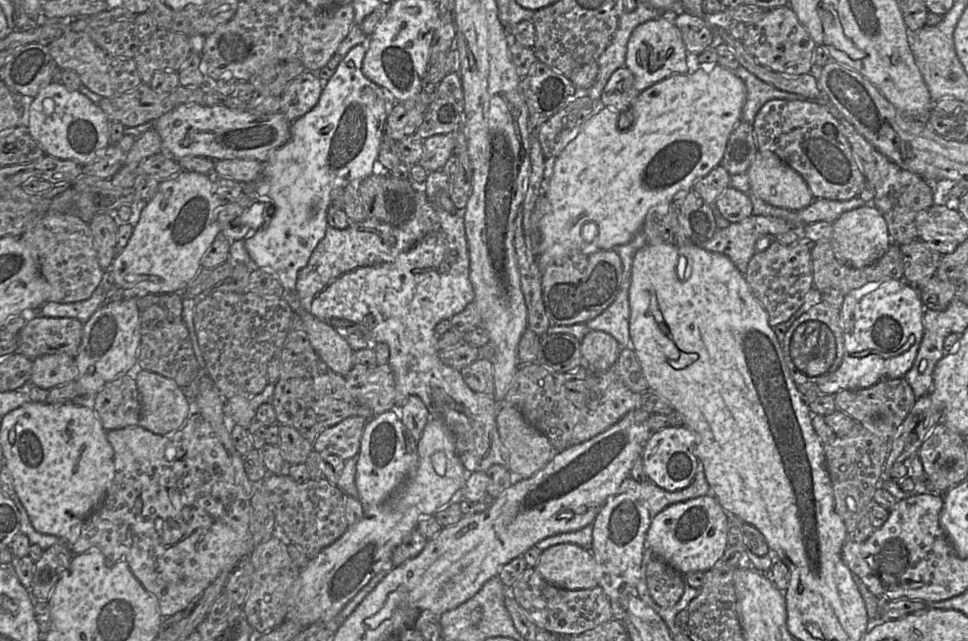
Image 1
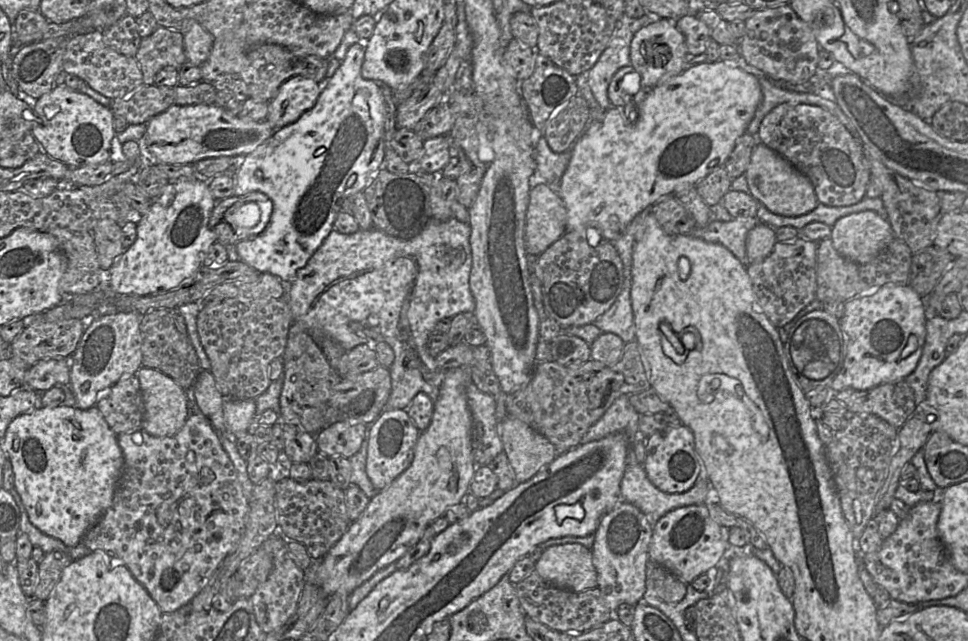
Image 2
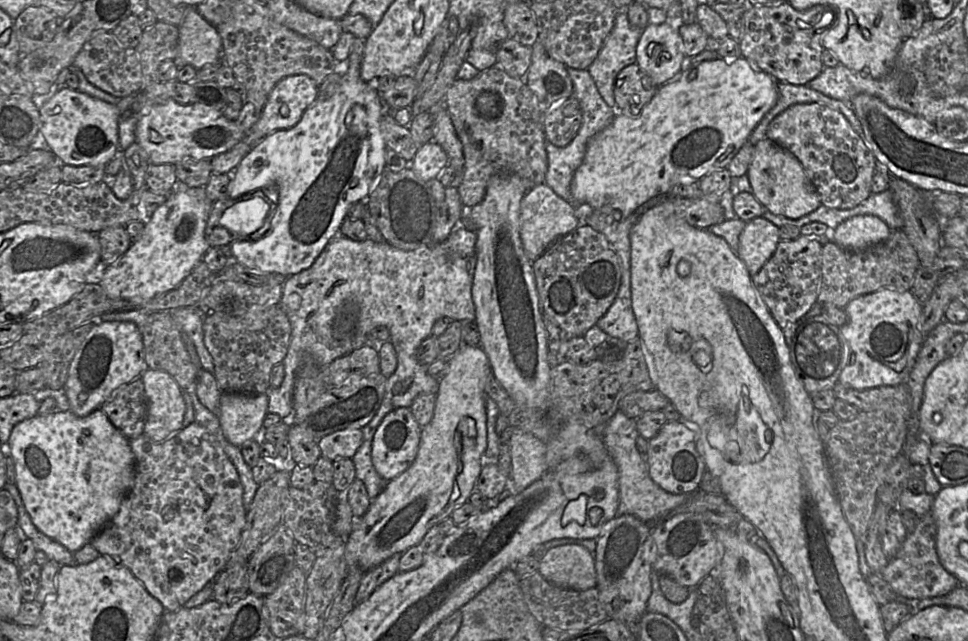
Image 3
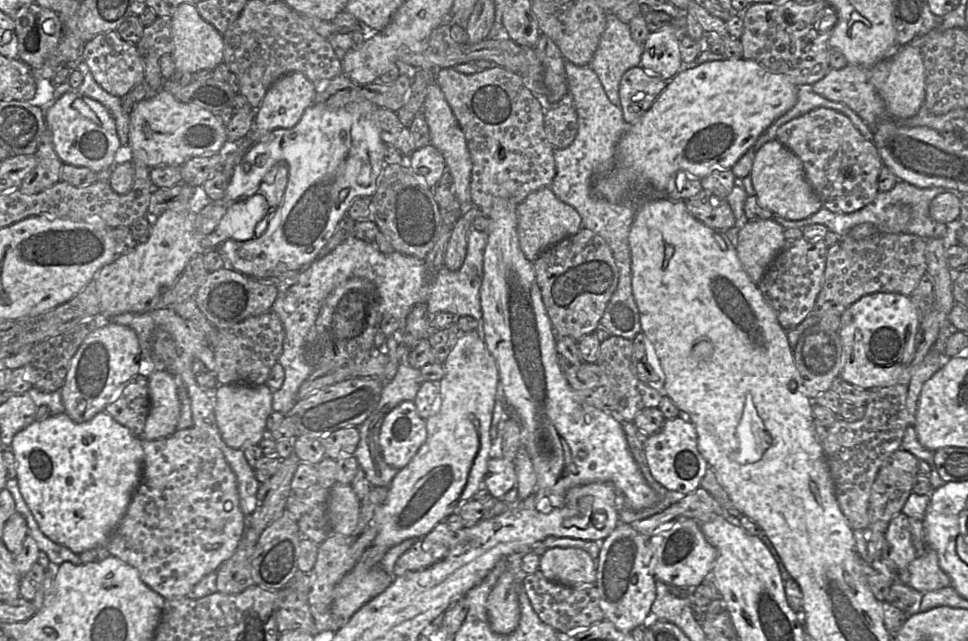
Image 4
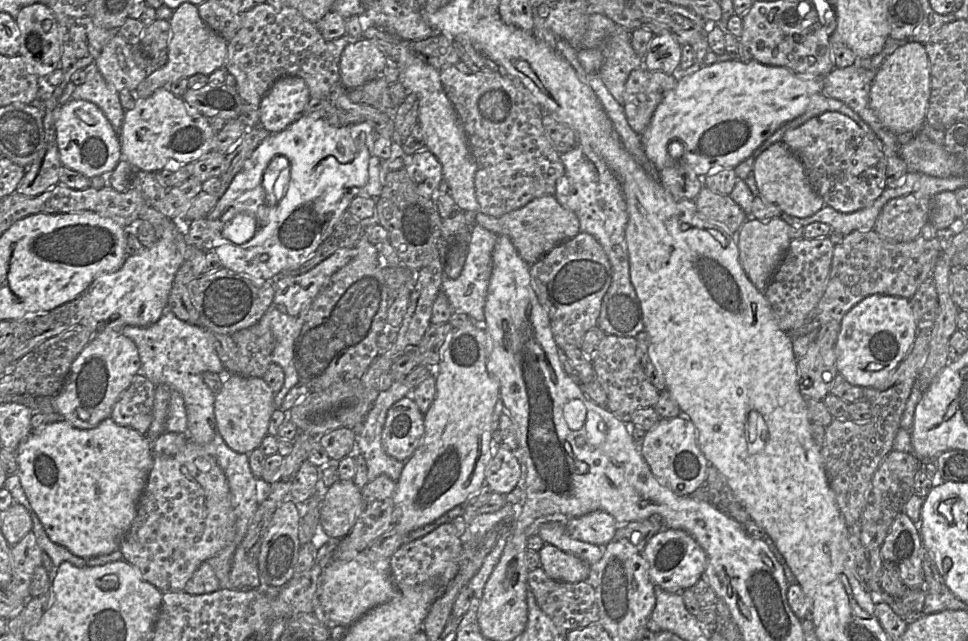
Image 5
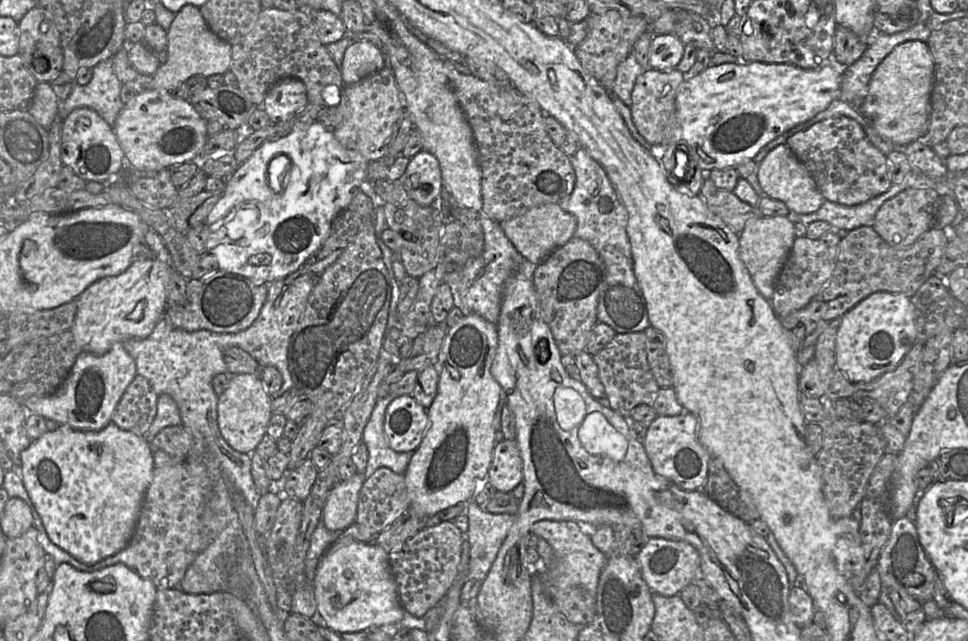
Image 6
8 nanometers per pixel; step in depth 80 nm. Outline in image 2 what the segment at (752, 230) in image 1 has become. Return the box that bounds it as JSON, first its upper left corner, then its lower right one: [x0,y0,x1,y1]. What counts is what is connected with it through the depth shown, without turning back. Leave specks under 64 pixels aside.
[689,217,760,267]

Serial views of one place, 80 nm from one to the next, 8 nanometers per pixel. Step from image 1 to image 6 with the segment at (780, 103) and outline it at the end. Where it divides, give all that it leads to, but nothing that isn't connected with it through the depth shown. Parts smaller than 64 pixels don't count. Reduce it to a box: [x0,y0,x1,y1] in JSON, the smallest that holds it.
[786,116,892,206]

